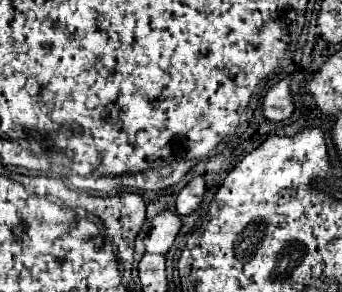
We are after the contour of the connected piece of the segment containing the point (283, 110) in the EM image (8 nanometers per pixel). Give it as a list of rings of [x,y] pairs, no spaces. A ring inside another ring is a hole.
[[[291,78],[279,80],[267,94],[265,94],[265,118],[279,122],[287,120],[295,112],[295,102],[291,94]]]

